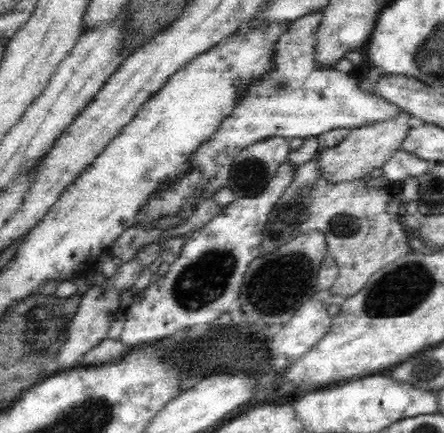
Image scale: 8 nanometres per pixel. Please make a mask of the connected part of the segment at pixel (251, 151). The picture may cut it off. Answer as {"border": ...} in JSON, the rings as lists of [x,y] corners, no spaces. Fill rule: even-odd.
{"border":[[[283,136],[263,138],[241,150],[232,161],[228,187],[240,198],[258,196],[266,184],[276,176],[276,172],[287,163],[286,156],[290,152],[290,140]]]}

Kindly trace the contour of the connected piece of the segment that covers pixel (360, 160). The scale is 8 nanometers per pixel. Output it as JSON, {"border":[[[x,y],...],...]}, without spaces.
{"border":[[[397,105],[395,113],[354,127],[340,144],[322,151],[320,163],[324,165],[324,175],[328,179],[363,177],[367,172],[371,172],[374,168],[382,166],[384,162],[390,160],[394,152],[403,147],[408,134],[420,124],[424,124],[424,120],[414,116],[414,113],[408,109]]]}

